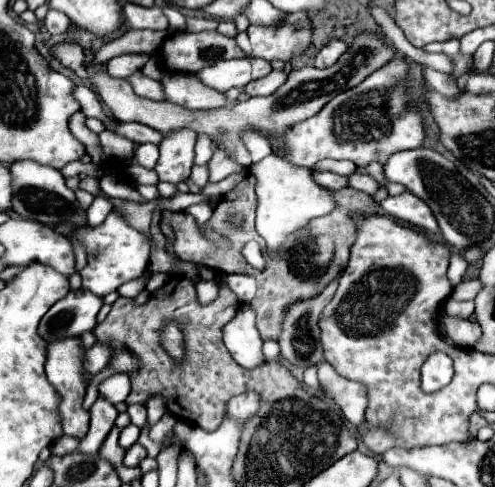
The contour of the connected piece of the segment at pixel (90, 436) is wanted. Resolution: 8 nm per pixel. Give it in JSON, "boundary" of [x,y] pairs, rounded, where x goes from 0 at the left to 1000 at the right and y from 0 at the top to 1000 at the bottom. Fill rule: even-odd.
{"boundary":[[[198,819],[182,840],[182,881],[170,901],[158,910],[158,930],[198,930],[214,893],[226,885],[230,864],[238,856],[238,844],[226,828]]]}

